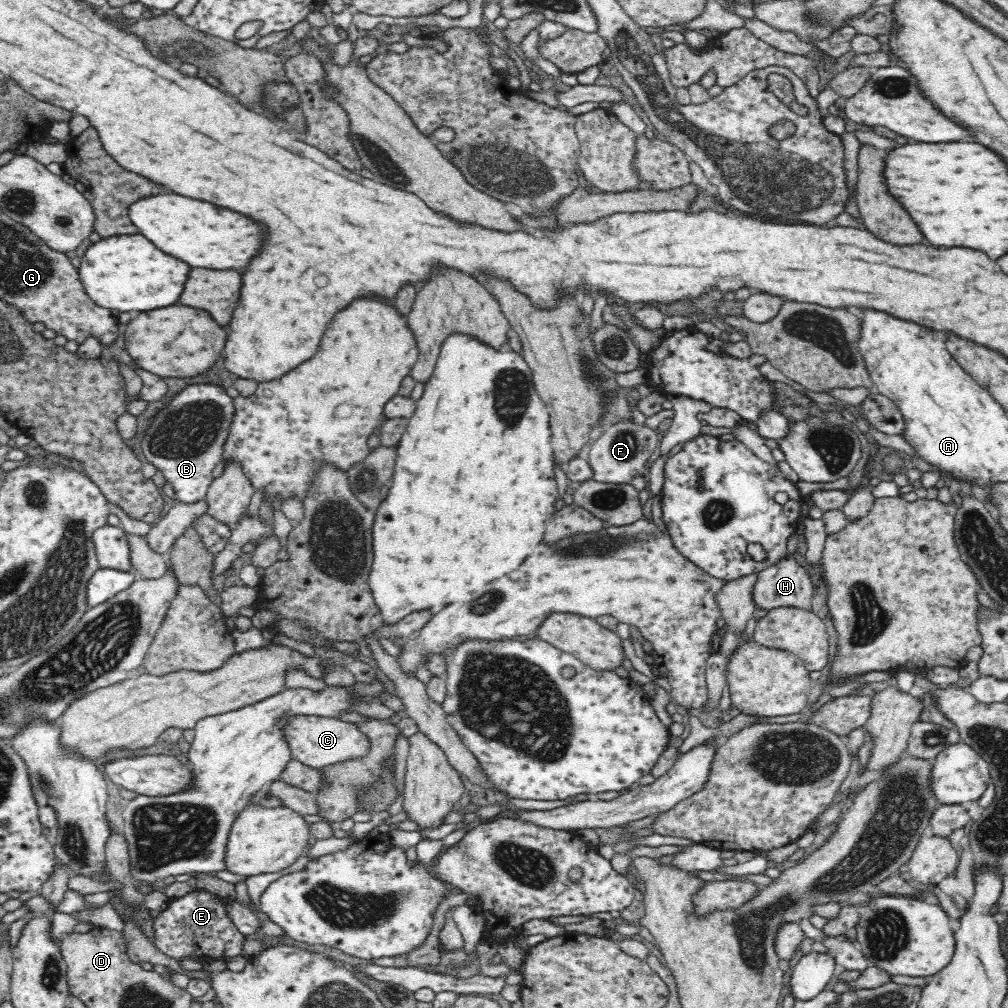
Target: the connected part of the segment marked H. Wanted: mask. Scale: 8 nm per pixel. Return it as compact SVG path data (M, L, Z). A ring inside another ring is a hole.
M789 556L784 562L757 574L752 601L760 610L798 606L811 610L814 589L806 569Z

